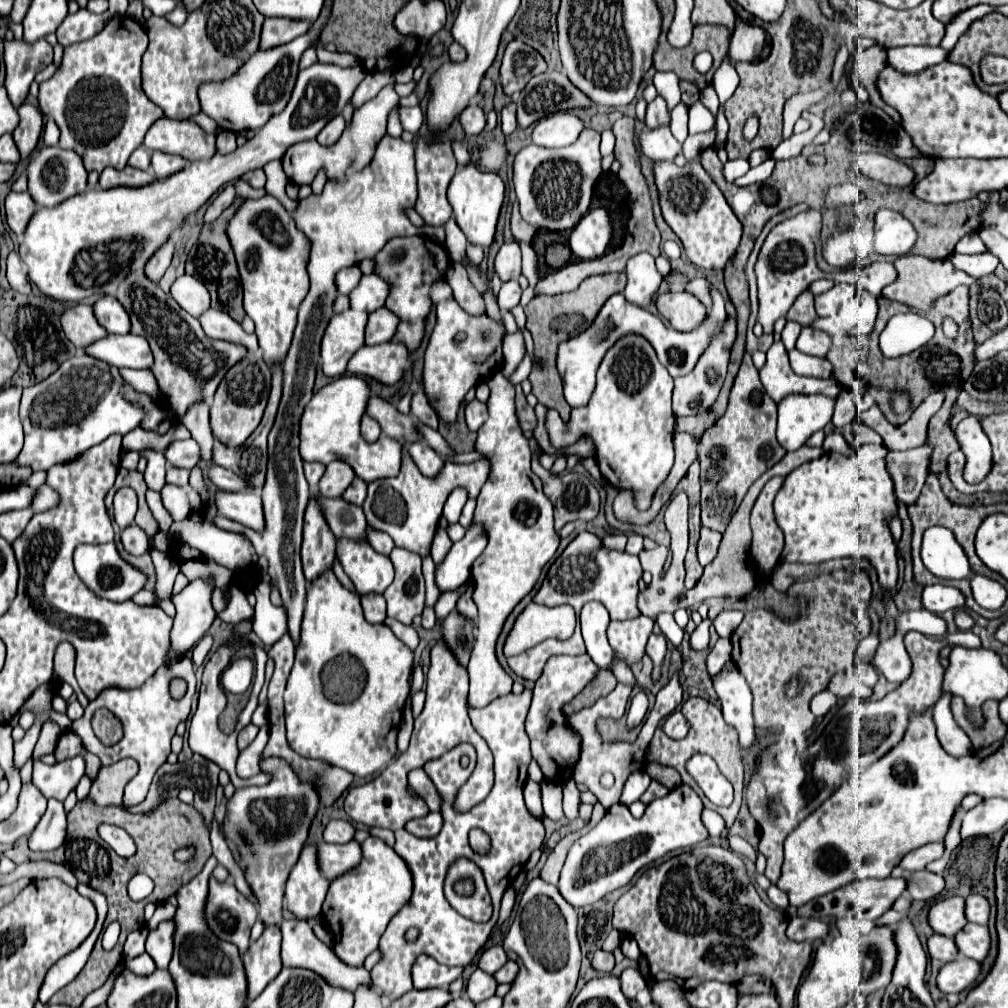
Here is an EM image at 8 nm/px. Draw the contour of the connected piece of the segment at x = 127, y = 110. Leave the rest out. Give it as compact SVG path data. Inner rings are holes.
M113 16L91 40L67 46L59 72L39 86L41 112L53 118L61 130L59 146L75 150L83 158L87 172L101 172L107 166L123 168L133 150L141 146L149 126L163 116L163 112L145 96L141 88L141 58L147 50L147 44L149 40L143 24L129 16Z

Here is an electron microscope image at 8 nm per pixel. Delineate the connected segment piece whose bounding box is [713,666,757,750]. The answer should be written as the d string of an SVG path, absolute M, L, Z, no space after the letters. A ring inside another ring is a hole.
M731 666L713 676L713 686L721 702L727 724L735 726L739 732L741 748L751 750L757 742L757 736L755 736L755 724L751 714L753 696L745 676L735 666Z

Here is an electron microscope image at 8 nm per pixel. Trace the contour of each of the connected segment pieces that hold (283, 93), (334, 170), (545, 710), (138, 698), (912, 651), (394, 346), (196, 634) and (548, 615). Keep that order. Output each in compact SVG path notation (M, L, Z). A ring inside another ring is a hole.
M325 6L323 12L319 14L319 24L315 24L315 28L311 28L311 32L307 32L283 46L255 52L255 56L251 56L251 60L247 60L247 64L243 64L243 68L231 80L203 84L199 88L199 100L201 100L203 112L207 116L211 116L219 126L233 128L233 130L241 130L241 128L259 130L263 124L267 124L267 120L271 116L283 112L283 108L287 106L291 92L295 88L295 80L299 74L299 60L301 60L303 52L313 42L317 42L319 32L329 22L329 16L331 16L331 6Z
M387 84L373 100L369 100L367 104L363 104L359 110L353 112L353 122L349 128L345 128L339 142L327 147L319 146L317 140L305 140L305 142L299 142L299 144L293 144L291 148L287 148L287 152L281 160L287 178L291 182L295 182L297 186L301 186L301 184L311 184L315 174L319 172L319 168L323 168L327 180L331 180L335 179L335 176L341 176L347 168L351 168L351 164L365 166L371 160L377 142L385 136L387 114L391 112L391 108L397 106L397 102L399 102L399 96L395 92L395 84Z
M551 656L543 668L541 678L535 682L525 730L531 740L533 760L541 766L543 776L549 782L563 784L563 780L573 778L575 764L581 756L581 736L575 732L575 728L569 726L569 720L563 714L563 706L565 702L571 702L587 684L591 684L597 672L601 672L601 668L593 664L591 656Z
M183 658L175 664L171 664L171 668L161 668L159 674L155 674L153 678L149 678L141 688L135 690L123 690L123 688L105 688L95 700L89 702L85 714L73 722L71 730L77 732L83 738L83 744L87 746L89 752L97 754L101 758L103 764L113 764L121 758L135 758L141 764L141 770L137 772L137 776L125 786L125 796L123 796L123 806L135 806L139 802L145 800L149 784L155 776L155 772L161 768L161 764L167 762L167 756L171 754L171 736L175 734L175 728L179 722L187 720L191 711L192 699L196 693L196 675L191 664L191 658ZM181 676L187 680L191 694L185 694L185 698L181 700L173 700L169 696L169 680ZM99 708L109 708L115 716L121 718L123 722L123 738L115 744L115 746L103 746L101 750L93 750L93 728L91 728L91 718L95 714L95 710Z
M912 631L905 635L904 644L913 664L911 676L879 702L855 700L855 704L849 706L851 708L849 710L849 716L851 716L849 744L853 750L855 762L859 760L861 764L873 764L873 760L883 758L891 748L895 748L895 744L899 744L911 716L923 714L929 708L933 708L933 704L941 696L941 686L943 686L943 666L939 664L939 652L944 646L949 644L952 647L959 645L966 648L979 648L982 645L979 636L972 631L958 631L936 641L929 640L920 632ZM859 722L861 722L861 730L859 730Z
M385 342L377 346L363 346L353 354L347 374L377 378L383 384L397 384L403 378L409 362L409 350L403 342Z
M197 578L191 580L179 594L171 594L177 616L171 632L173 656L167 664L175 662L175 654L185 654L189 648L193 648L211 628L213 620L217 618L217 612L211 604L213 590L213 578Z
M531 602L517 618L511 634L505 642L505 656L517 656L533 644L547 638L565 640L575 630L575 612L571 606L539 606Z

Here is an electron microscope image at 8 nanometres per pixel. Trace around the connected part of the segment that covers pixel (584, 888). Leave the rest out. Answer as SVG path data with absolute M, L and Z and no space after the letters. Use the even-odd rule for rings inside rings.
M687 784L673 788L665 798L653 800L647 806L645 816L639 820L631 816L625 804L613 804L603 820L571 846L561 870L561 880L557 886L559 892L575 908L601 900L605 894L629 884L643 866L655 862L667 852L707 840L709 832L701 822L701 812L703 802Z

